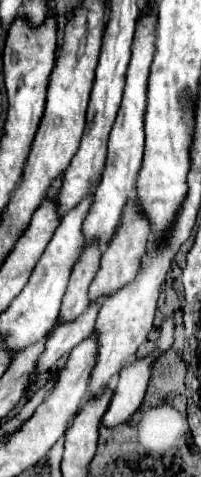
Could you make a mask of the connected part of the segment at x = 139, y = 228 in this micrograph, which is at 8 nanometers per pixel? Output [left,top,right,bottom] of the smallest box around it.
[89,200,151,304]

